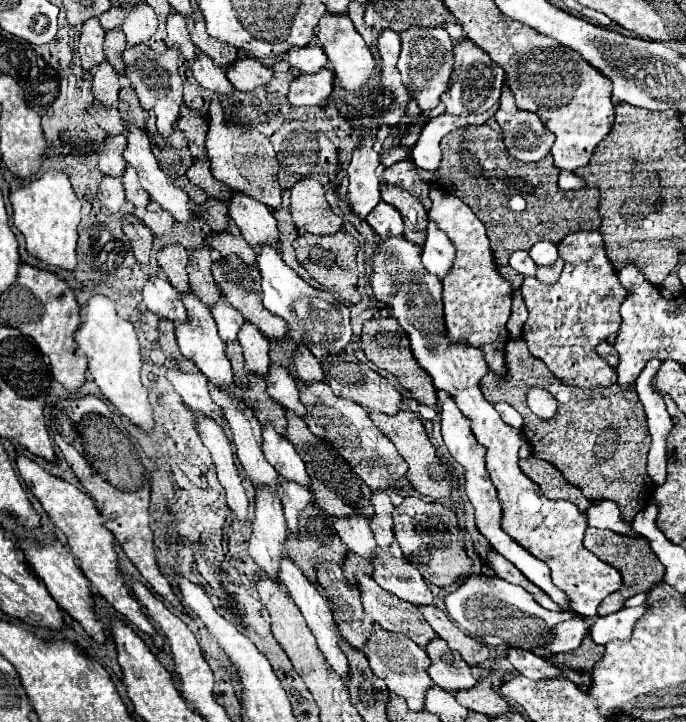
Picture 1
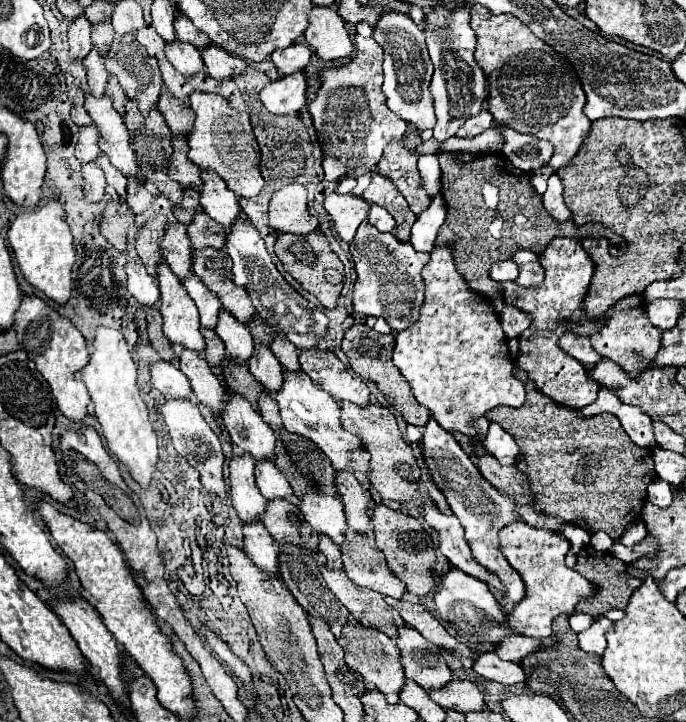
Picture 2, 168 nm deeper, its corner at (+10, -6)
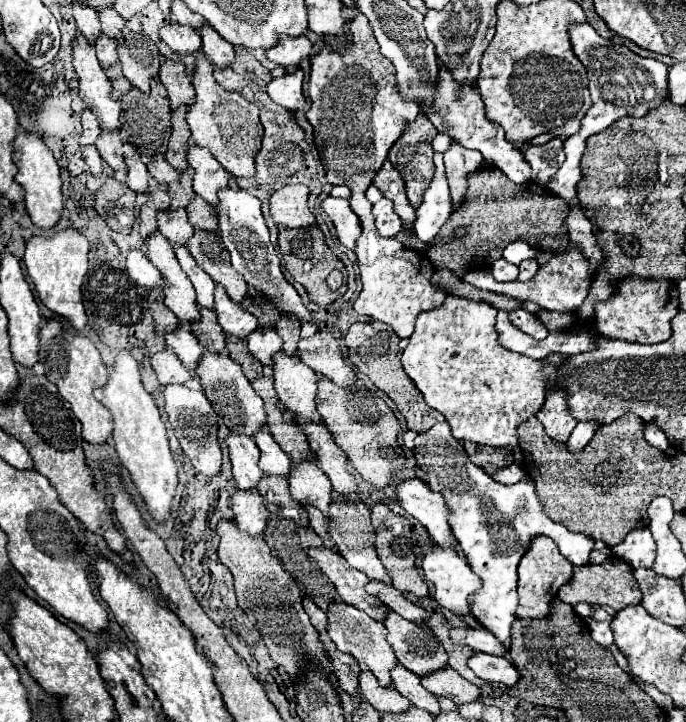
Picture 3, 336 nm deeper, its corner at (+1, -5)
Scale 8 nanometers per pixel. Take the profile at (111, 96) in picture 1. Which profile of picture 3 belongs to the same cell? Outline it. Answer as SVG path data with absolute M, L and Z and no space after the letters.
M105 34L99 36L99 42L95 42L95 50L97 50L97 60L99 60L99 64L101 64L103 70L111 68L117 62L115 42L111 38L107 38Z

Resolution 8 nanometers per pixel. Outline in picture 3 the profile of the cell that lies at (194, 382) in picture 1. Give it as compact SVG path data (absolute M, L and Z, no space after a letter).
M165 350L165 352L157 352L153 358L151 358L151 366L157 374L157 380L167 386L167 384L185 384L191 374L187 372L187 368L179 362L179 358Z

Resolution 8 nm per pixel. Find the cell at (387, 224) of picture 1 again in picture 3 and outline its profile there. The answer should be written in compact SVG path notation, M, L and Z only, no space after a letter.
M381 198L373 206L373 214L375 214L375 224L381 236L397 236L401 232L401 218L395 214L391 200Z

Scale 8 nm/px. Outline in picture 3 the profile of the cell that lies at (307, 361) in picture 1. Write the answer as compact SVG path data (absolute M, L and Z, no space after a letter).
M281 316L281 320L275 324L275 330L283 340L283 352L295 354L299 342L299 322L291 322L291 318Z

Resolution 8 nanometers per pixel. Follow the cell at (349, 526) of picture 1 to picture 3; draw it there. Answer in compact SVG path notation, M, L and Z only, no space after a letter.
M303 462L301 466L293 466L291 468L291 478L289 478L289 486L291 486L291 496L301 504L301 506L315 506L323 512L323 516L329 520L329 506L333 502L331 498L331 482L329 478L321 472L319 466L311 464L311 462Z

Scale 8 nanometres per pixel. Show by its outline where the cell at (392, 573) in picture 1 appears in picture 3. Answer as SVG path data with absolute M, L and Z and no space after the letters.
M333 492L335 502L331 504L331 522L329 522L329 534L335 540L339 554L357 570L361 570L363 574L367 574L371 580L377 582L385 582L391 584L391 578L383 566L383 562L377 556L375 550L375 528L371 524L371 506L351 498L351 502L347 502L347 498L337 498L339 494Z

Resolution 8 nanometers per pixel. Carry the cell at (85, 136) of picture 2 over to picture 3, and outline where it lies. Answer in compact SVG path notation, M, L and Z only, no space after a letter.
M85 110L83 116L81 116L81 120L83 120L83 134L79 138L79 144L81 146L95 144L97 138L99 138L99 134L101 134L101 128L99 128L99 122L97 122L95 114L91 110Z

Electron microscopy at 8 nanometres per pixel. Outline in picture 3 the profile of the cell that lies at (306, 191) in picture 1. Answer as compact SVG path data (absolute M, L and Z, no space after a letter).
M303 184L283 186L271 194L271 216L277 226L285 228L307 228L315 224L315 216L307 206L309 188Z

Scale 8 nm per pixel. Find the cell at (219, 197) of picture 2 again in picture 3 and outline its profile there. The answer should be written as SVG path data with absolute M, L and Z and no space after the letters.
M191 146L189 148L189 166L195 170L193 190L205 198L211 206L219 206L219 190L225 190L229 184L229 174L213 158L207 148Z

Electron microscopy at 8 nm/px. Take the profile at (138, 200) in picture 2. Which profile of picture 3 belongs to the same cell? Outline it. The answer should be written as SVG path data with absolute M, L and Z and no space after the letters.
M135 154L131 158L127 158L127 168L129 168L129 176L127 176L127 186L137 192L137 194L147 194L149 192L149 186L151 186L151 174L147 170L147 166L143 164L141 156Z

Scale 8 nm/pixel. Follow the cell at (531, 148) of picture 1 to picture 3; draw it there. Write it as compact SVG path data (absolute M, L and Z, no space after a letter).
M553 138L543 146L525 148L525 160L533 170L531 180L537 182L539 186L545 186L551 180L555 170L559 170L559 166L563 164L563 158L565 158L565 152L563 152L561 138Z

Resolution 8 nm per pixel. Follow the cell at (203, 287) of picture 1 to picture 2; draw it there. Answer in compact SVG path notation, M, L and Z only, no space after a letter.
M174 223L164 227L164 237L160 241L162 257L172 267L176 277L182 281L192 269L192 245L186 235L186 225Z

